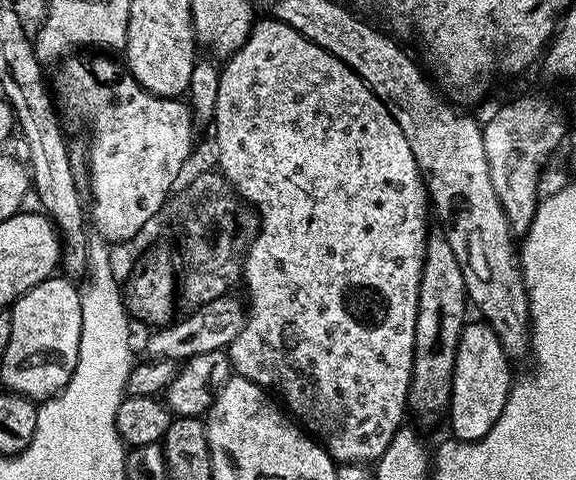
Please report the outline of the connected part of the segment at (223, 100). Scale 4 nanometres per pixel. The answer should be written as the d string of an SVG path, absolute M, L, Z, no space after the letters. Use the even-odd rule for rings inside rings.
M260 19L246 42L233 55L226 57L219 78L213 123L215 148L219 151L217 168L230 184L235 185L236 192L255 209L259 217L259 233L247 247L241 271L242 283L247 283L247 300L251 309L246 309L243 329L229 346L231 367L238 375L249 378L249 382L274 393L285 405L286 411L302 421L308 433L318 437L332 460L339 464L377 461L381 454L385 454L389 442L393 442L393 434L397 434L404 423L403 412L408 411L407 395L415 353L423 247L427 245L429 235L429 197L413 158L413 150L409 150L409 142L405 142L401 126L393 122L393 114L389 114L387 107L375 97L369 86L365 86L354 70L279 20Z

